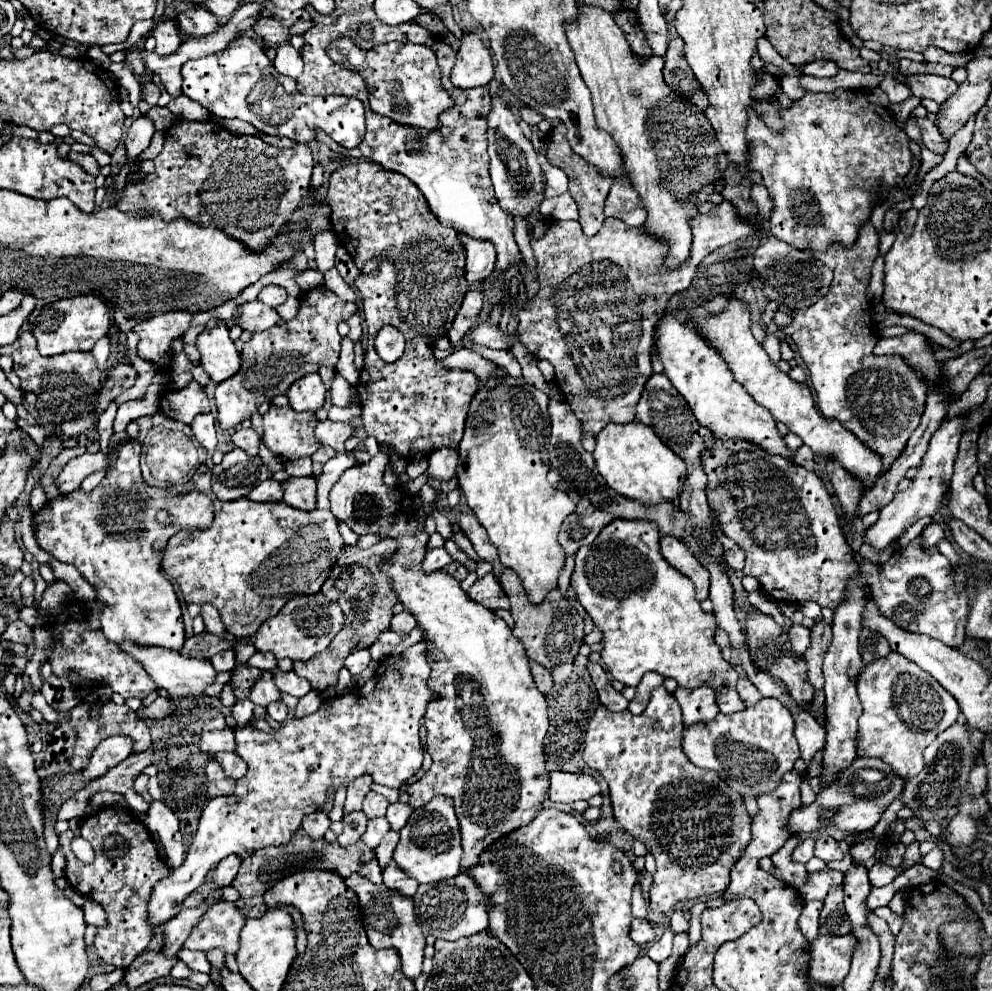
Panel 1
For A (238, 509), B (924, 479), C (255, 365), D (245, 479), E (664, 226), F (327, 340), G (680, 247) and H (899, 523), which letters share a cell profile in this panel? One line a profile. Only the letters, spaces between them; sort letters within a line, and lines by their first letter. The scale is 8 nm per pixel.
A
B H
C F
D
E G

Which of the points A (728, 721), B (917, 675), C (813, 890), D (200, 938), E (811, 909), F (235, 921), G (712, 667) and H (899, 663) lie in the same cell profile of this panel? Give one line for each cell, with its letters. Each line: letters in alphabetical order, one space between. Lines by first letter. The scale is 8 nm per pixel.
A
B H
C
D F
E
G

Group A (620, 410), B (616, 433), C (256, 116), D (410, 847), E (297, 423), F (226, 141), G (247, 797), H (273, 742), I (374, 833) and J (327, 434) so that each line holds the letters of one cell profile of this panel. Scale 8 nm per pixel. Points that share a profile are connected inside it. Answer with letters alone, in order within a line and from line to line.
A
B
C
D
E
F
G H
I
J

